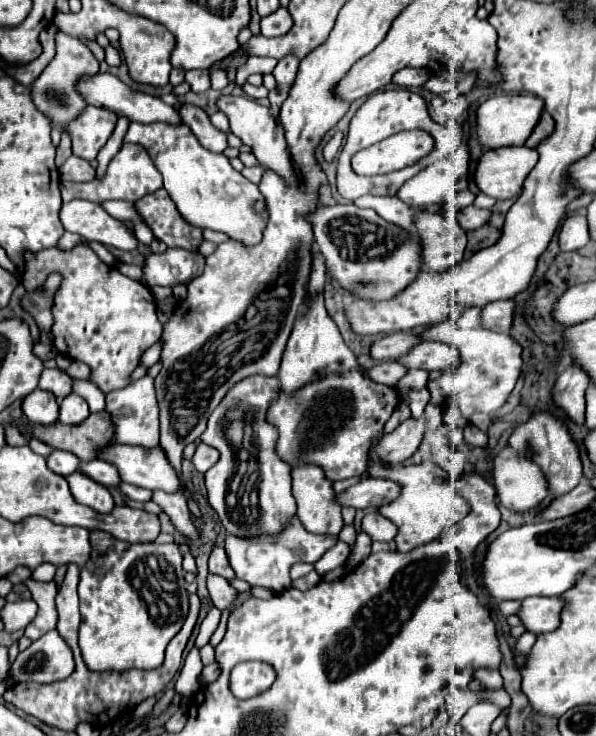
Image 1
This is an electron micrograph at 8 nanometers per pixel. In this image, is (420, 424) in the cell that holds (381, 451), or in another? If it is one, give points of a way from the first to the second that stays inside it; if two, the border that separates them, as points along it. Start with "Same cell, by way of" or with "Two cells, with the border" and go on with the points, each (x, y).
Same cell, by way of (385, 448), (400, 446)

